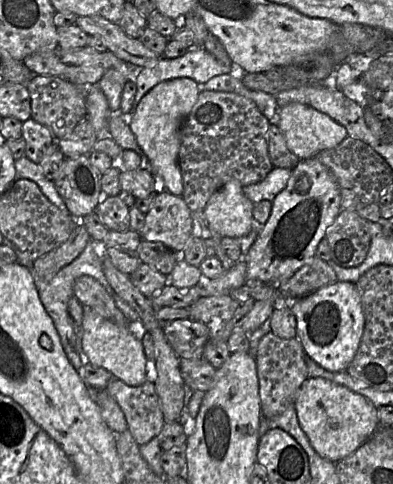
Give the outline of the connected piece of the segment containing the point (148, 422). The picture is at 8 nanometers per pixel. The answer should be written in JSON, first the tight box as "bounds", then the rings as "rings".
{"bounds":[105,378,165,446],"rings":[[[112,378],[105,388],[124,413],[128,430],[139,446],[157,437],[165,424],[155,385],[146,380],[140,386],[129,386]]]}

